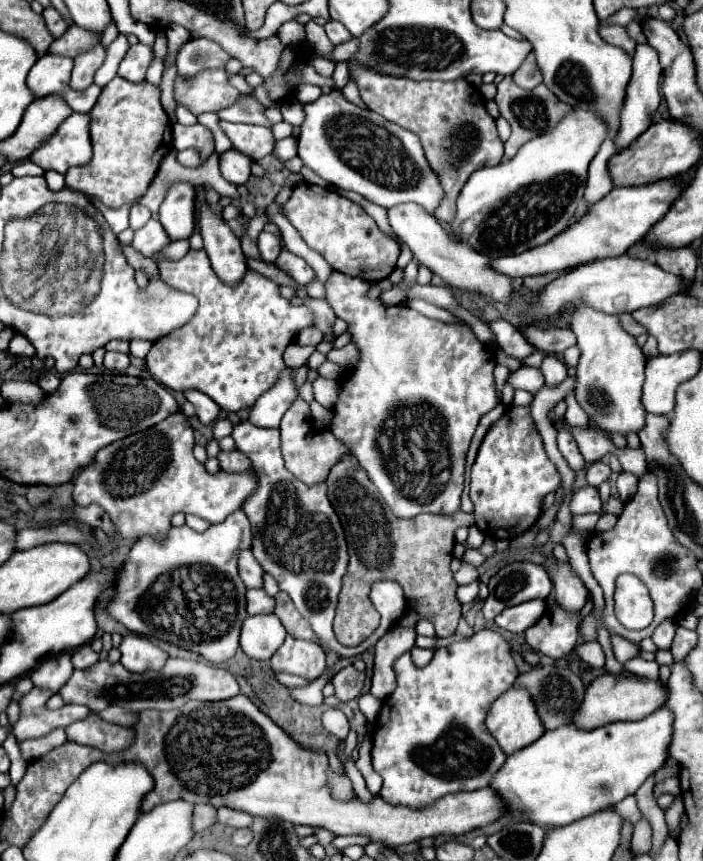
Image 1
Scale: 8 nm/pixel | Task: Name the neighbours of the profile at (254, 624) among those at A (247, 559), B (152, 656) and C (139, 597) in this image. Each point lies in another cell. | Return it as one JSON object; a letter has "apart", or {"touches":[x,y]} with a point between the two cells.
{"A":"apart","B":"apart","C":{"touches":[240,632]}}

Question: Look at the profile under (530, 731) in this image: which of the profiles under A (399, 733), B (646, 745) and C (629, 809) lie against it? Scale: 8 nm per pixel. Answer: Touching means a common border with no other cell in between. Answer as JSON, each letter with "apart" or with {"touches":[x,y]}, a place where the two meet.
{"A":{"touches":[486,718]},"B":{"touches":[528,744]},"C":"apart"}

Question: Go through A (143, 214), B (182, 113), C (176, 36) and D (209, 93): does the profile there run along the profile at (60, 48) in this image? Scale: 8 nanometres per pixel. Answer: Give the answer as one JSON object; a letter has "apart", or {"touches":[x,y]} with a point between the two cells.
{"A":"apart","B":"apart","C":"apart","D":"apart"}

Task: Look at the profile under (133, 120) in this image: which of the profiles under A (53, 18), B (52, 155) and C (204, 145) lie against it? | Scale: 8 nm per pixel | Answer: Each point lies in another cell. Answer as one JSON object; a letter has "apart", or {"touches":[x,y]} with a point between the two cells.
{"A":"apart","B":{"touches":[91,147]},"C":{"touches":[172,136]}}

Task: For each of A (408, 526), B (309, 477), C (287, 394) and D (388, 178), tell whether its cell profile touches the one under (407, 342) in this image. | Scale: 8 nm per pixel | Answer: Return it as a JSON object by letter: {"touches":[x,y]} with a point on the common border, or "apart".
{"A":{"touches":[387,503]},"B":{"touches":[341,442]},"C":"apart","D":"apart"}

